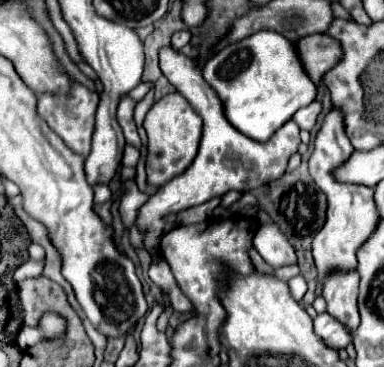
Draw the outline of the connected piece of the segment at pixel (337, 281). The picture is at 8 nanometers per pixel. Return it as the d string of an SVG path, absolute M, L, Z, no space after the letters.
M357 272L331 276L323 284L323 298L327 302L327 312L335 320L345 324L351 334L359 326L357 286L359 286L359 274Z

